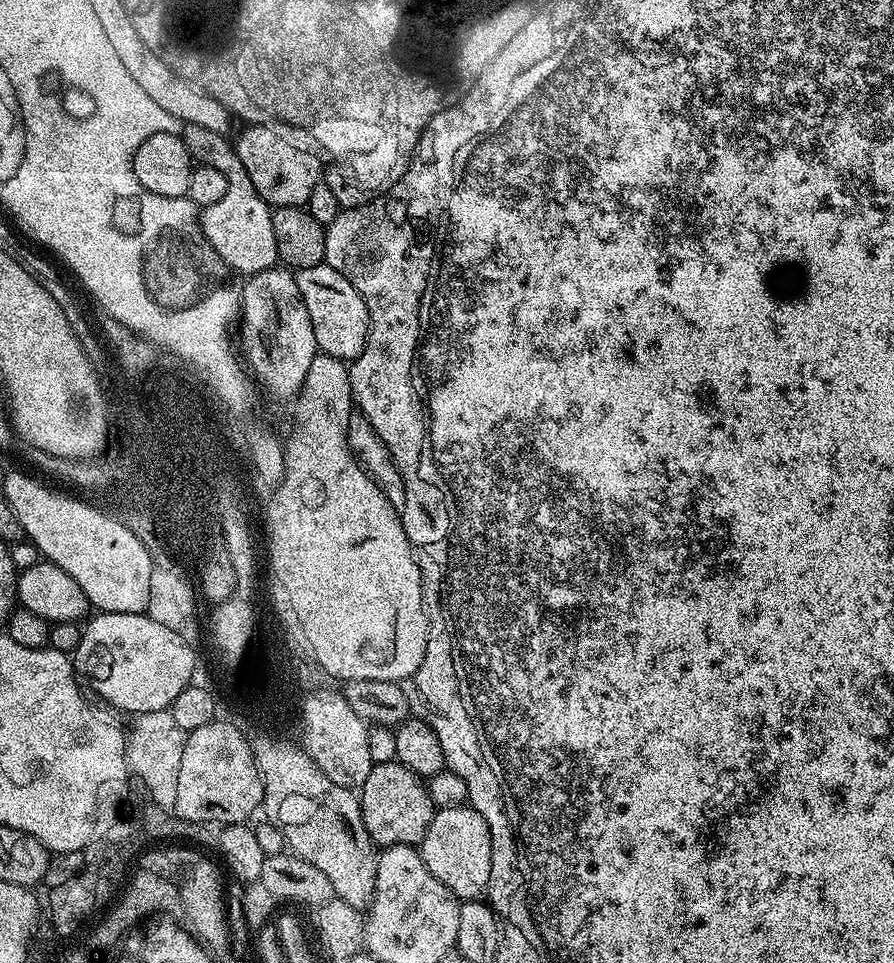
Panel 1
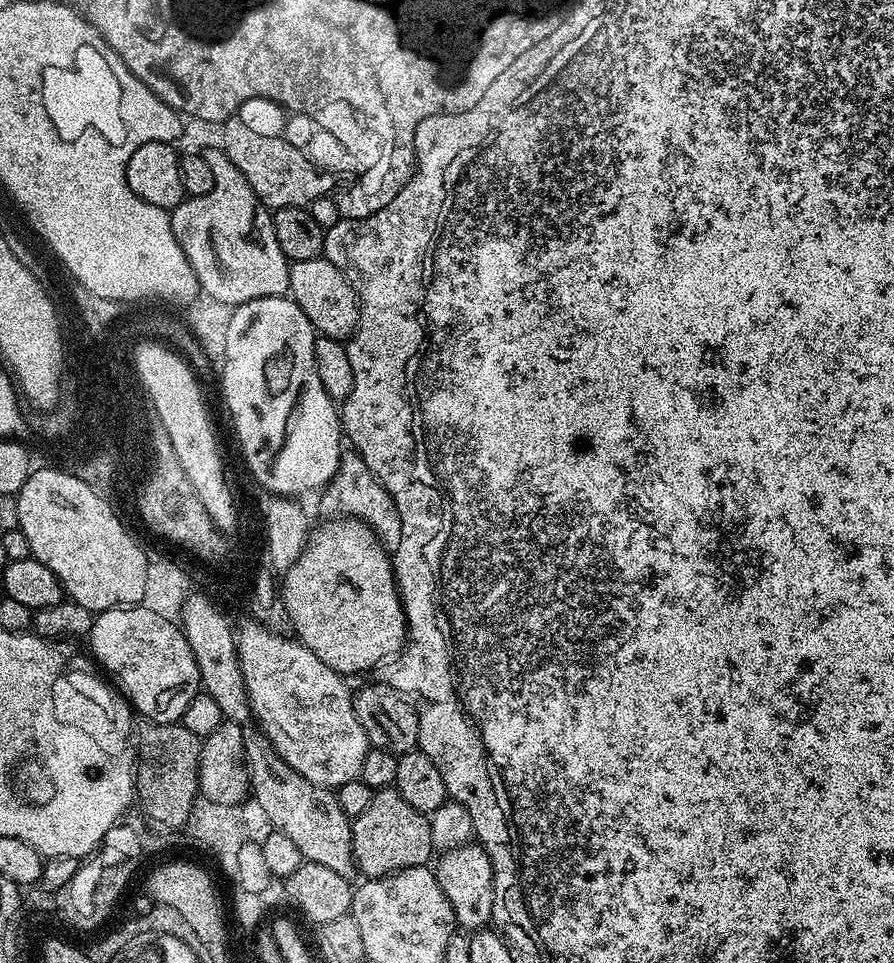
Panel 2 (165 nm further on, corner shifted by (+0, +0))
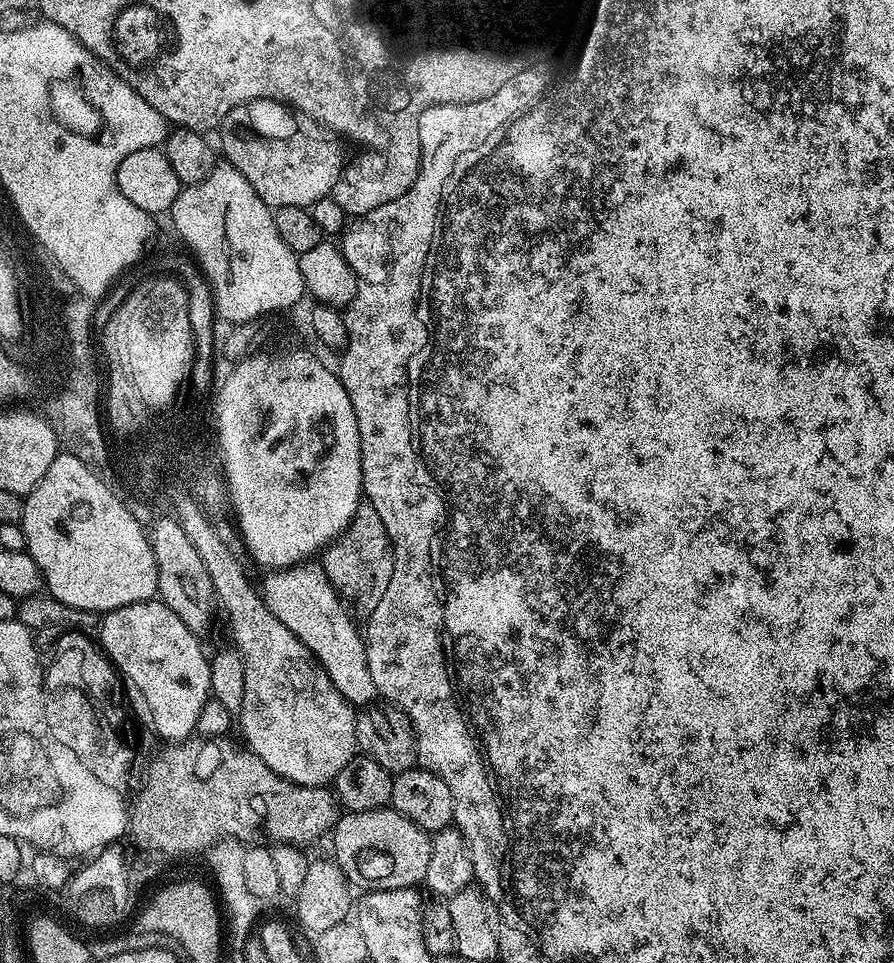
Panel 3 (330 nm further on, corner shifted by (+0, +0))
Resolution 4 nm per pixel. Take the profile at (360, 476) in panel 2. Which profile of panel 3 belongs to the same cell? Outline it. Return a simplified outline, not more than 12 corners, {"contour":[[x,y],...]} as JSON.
{"contour":[[360,503],[322,567],[367,622],[394,574],[390,534]]}

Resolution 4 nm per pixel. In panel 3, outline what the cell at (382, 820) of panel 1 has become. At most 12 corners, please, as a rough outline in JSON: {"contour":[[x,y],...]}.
{"contour":[[391,806],[332,826],[353,889],[416,888],[433,837]]}

